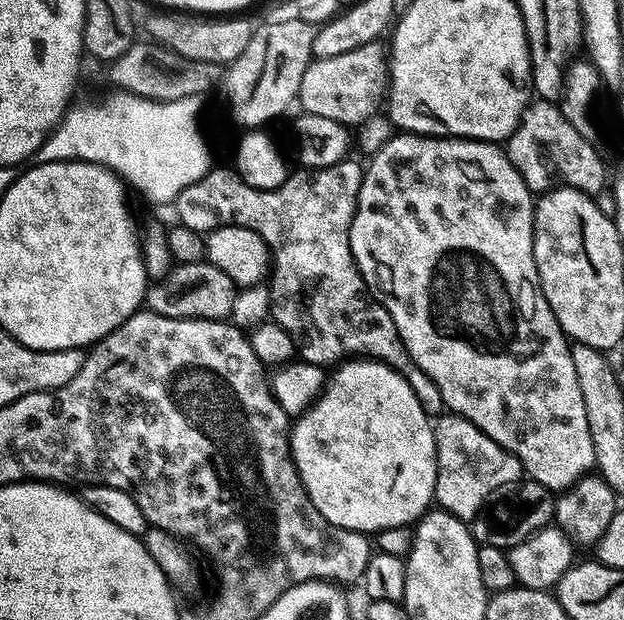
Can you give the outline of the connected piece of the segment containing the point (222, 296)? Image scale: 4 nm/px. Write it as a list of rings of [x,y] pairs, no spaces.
[[[206,261],[201,263],[180,263],[165,280],[155,281],[148,286],[145,296],[146,310],[161,317],[174,319],[217,319],[226,320],[233,309],[236,285],[217,265]]]

